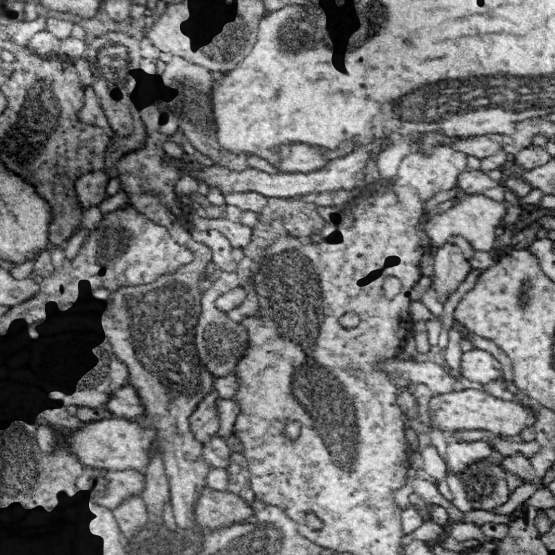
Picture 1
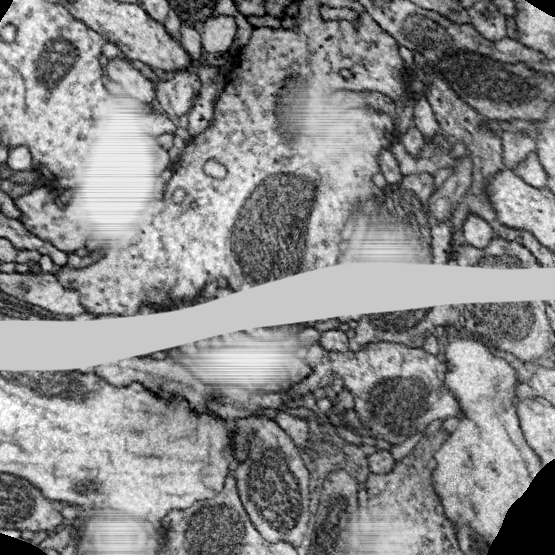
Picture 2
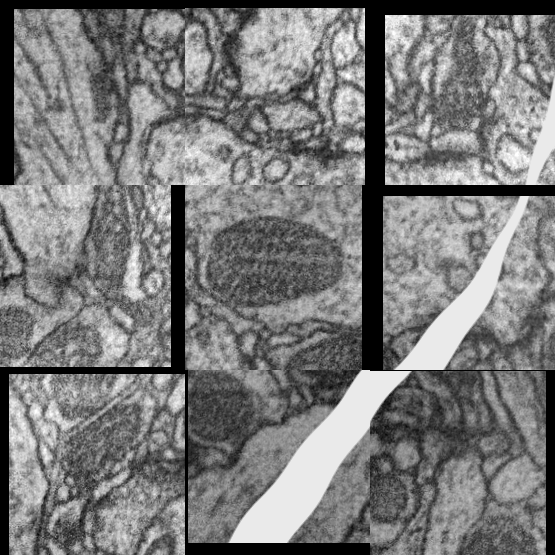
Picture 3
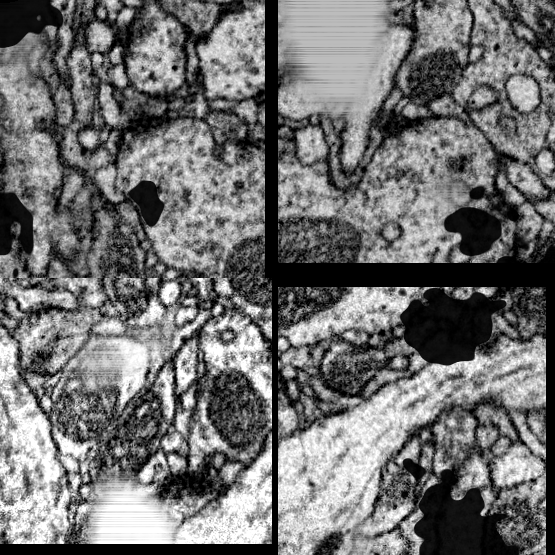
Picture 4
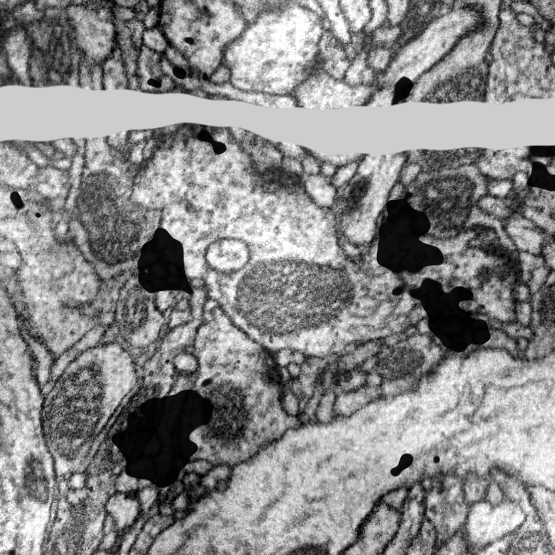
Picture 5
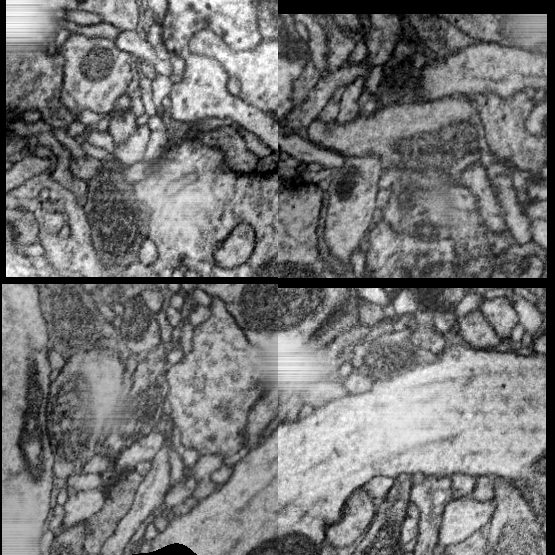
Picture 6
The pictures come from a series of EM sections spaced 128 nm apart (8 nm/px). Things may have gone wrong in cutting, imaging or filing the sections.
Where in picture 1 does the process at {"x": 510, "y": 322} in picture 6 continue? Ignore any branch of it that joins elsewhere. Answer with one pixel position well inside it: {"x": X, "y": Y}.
{"x": 299, "y": 366}

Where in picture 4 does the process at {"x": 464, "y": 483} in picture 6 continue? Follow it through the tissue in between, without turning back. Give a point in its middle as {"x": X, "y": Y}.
{"x": 486, "y": 437}

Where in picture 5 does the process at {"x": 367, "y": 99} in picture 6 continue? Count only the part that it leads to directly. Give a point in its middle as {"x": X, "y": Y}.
{"x": 379, "y": 58}

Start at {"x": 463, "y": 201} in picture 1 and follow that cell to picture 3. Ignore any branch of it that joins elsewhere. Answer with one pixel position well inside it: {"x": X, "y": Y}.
{"x": 187, "y": 64}

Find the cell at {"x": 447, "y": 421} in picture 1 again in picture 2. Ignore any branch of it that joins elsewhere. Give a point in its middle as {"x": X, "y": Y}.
{"x": 127, "y": 27}

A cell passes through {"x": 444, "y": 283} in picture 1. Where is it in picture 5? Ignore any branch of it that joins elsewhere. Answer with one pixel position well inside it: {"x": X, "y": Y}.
{"x": 325, "y": 98}

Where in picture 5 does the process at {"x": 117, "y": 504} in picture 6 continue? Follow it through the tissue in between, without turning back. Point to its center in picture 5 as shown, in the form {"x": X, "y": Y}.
{"x": 111, "y": 529}

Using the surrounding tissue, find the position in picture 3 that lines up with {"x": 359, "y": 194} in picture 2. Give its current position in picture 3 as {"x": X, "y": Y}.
{"x": 344, "y": 316}

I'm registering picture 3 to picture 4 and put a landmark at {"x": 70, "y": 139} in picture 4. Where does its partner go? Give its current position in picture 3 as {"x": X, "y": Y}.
{"x": 106, "y": 122}

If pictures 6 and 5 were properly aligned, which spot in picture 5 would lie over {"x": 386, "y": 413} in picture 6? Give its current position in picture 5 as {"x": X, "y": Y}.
{"x": 396, "y": 422}

